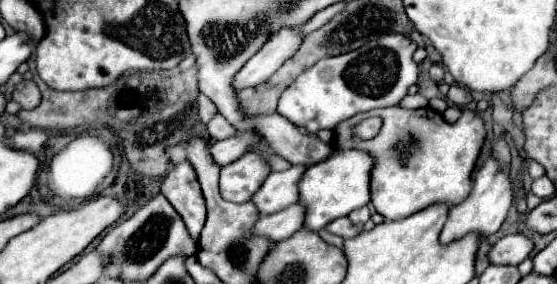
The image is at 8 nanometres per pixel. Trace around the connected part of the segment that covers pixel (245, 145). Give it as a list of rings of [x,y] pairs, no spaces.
[[[237,133],[233,137],[227,137],[223,141],[215,141],[209,147],[211,157],[217,161],[217,165],[227,165],[235,159],[239,159],[241,155],[245,155],[251,147],[261,145],[261,137],[257,137],[257,133]]]

